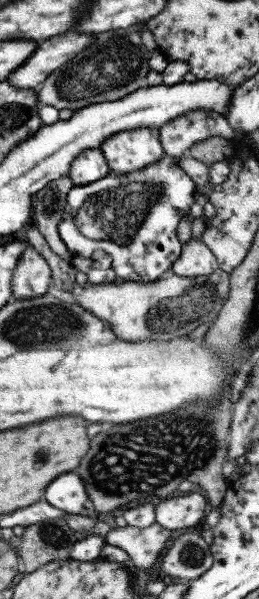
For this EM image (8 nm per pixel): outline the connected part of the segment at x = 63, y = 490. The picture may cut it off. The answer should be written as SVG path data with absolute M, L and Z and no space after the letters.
M68 472L54 478L54 482L45 489L43 499L54 505L54 508L63 510L64 513L78 515L85 508L86 500L90 497L80 476Z

